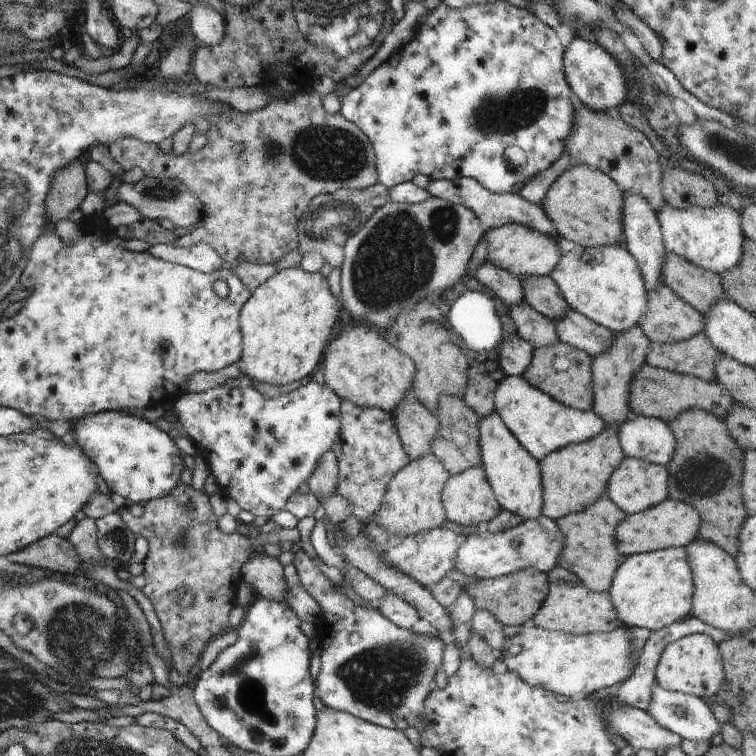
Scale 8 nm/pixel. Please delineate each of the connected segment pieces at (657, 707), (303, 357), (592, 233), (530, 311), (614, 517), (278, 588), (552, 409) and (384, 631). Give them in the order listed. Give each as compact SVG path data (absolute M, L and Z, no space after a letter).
M655 685L651 691L650 706L648 706L650 716L662 727L682 739L692 740L692 742L708 742L717 734L721 734L723 725L718 722L718 718L714 716L714 712L710 710L708 705L697 696L691 694L682 694L666 690L662 686Z
M300 267L287 268L282 272L275 273L267 282L254 289L253 295L246 300L240 310L240 332L242 332L242 354L240 363L242 372L254 380L265 382L278 388L296 380L311 377L320 367L320 357L330 342L332 328L338 320L338 300L330 291L328 279L322 274L304 272Z
M588 164L574 165L556 177L544 196L542 210L554 224L557 234L568 245L598 247L623 241L622 190L608 174Z
M514 304L510 306L509 314L517 328L517 334L535 348L552 346L558 342L556 326L550 318L536 312L530 304Z
M604 494L594 504L586 506L584 510L558 518L556 524L560 526L560 530L564 534L564 548L558 556L556 566L573 572L588 590L608 593L612 578L614 578L622 559L616 550L614 532L616 532L618 524L626 518L626 515Z
M262 549L253 553L241 568L243 583L250 585L257 596L276 600L286 606L286 580L283 566Z
M523 376L502 377L498 381L494 402L495 411L504 421L506 428L538 462L554 450L592 440L600 434L602 428L605 428L604 420L598 414L594 414L592 409L582 412L564 406L539 388L532 386Z
M303 548L294 554L294 566L298 578L306 592L316 600L323 614L318 616L316 640L321 656L320 672L316 678L316 696L324 706L332 710L342 710L366 722L384 728L406 730L407 726L424 730L424 700L436 688L436 676L442 669L442 652L447 639L433 633L419 634L414 630L403 629L384 618L374 608L360 606L342 594L330 579L317 567L311 551Z

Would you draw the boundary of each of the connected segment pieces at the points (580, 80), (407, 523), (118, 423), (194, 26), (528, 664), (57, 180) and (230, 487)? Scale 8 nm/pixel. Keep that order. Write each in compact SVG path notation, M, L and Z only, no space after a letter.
M573 34L565 43L562 62L566 82L574 94L574 106L586 106L613 115L617 113L618 106L626 100L626 82L618 62L604 48Z
M432 453L408 462L388 483L382 506L376 514L376 524L380 528L386 528L390 536L404 537L442 526L447 516L441 492L449 477L449 472Z
M117 410L96 412L90 414L89 418L85 417L88 416L71 422L74 424L72 442L78 444L96 466L97 473L107 490L119 494L124 501L143 504L152 499L164 498L170 490L176 488L178 482L181 482L180 474L185 468L182 453L175 439L170 438L170 435L159 429L155 423L149 423L140 417Z
M208 4L193 6L186 20L198 44L215 47L224 38L225 22L216 9Z
M534 624L530 627L523 625L518 634L506 638L504 646L498 651L498 658L503 662L504 668L516 672L518 678L522 678L528 686L543 686L561 699L568 700L621 684L631 675L634 662L627 656L630 650L629 638L630 632L623 626L605 633L575 635L562 631L546 631Z
M70 162L62 170L58 170L58 174L54 174L53 185L50 186L49 196L46 197L49 225L54 226L55 222L68 219L70 213L81 210L80 205L84 202L88 193L86 171L80 162Z
M314 380L278 398L264 398L251 386L230 388L225 383L206 392L184 392L172 409L206 458L226 500L232 498L241 510L270 519L314 474L320 458L340 437L340 402L334 390Z

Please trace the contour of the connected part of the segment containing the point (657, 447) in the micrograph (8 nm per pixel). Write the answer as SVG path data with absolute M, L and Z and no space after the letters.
M630 416L617 431L626 457L667 466L674 454L676 440L670 426L662 419L647 416Z

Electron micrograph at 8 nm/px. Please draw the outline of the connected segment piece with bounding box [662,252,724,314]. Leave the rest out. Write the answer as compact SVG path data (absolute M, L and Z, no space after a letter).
M666 252L666 262L662 266L662 284L698 312L708 314L720 300L724 293L720 280L719 274L698 268L678 254Z

